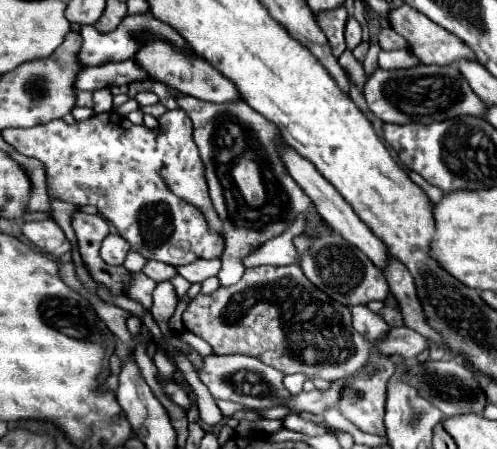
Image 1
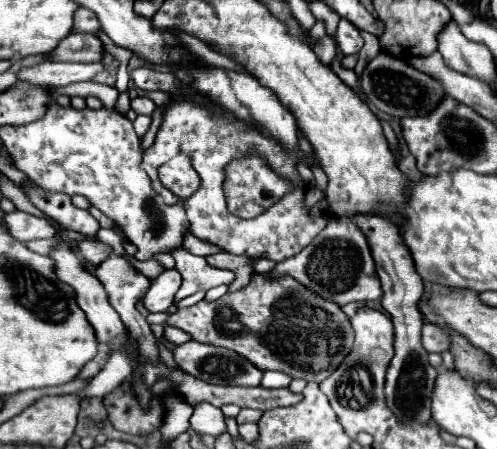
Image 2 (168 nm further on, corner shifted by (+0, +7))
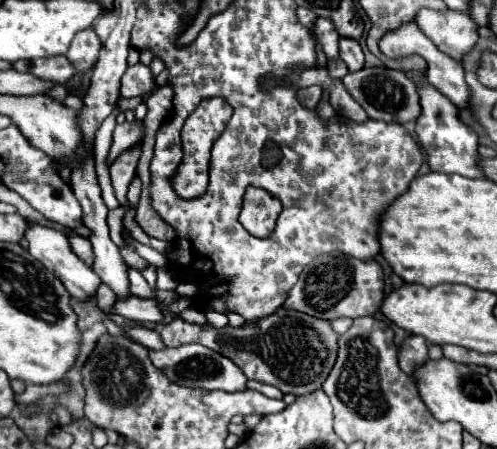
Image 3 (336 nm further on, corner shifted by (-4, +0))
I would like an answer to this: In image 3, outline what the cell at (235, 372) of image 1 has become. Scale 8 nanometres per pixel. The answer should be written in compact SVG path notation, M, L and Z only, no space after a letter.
M190 343L184 347L176 347L176 349L160 349L154 351L150 349L150 359L156 367L160 367L160 371L164 371L164 375L168 375L168 379L172 379L174 383L180 383L182 387L200 387L200 389L220 389L220 391L244 391L246 389L246 375L224 355L200 345L200 343Z

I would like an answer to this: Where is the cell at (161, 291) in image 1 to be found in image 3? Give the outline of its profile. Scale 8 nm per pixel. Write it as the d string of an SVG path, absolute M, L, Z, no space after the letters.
M128 295L128 299L124 301L116 299L110 313L126 319L134 319L134 321L154 321L154 323L162 321L162 311L158 303L152 299L136 297L136 295Z

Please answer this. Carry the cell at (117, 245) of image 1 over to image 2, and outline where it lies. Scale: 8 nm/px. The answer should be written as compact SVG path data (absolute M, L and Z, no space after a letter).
M94 238L94 240L82 240L82 242L78 242L78 248L80 248L80 254L86 260L90 260L94 266L102 264L102 260L112 254L112 248L108 244L104 244L102 240L98 240L98 238Z

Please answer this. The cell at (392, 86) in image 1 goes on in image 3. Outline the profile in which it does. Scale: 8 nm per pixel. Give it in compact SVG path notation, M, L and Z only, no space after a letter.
M364 67L362 71L356 73L348 73L342 79L346 91L364 107L364 111L368 113L370 119L376 121L398 121L398 123L408 123L420 117L420 99L418 99L418 91L412 85L412 81L408 77L404 77L402 71L394 71L394 69L384 69L384 67Z

